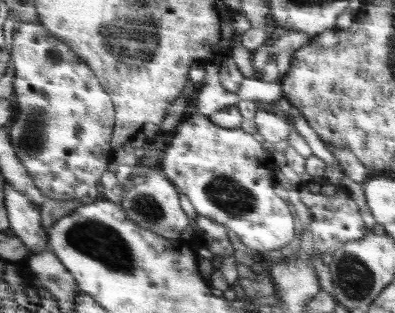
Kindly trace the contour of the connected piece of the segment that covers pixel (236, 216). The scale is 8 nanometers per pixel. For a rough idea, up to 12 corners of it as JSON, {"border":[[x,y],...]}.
{"border":[[189,114],[162,169],[198,215],[272,251],[296,235],[270,157]]}

